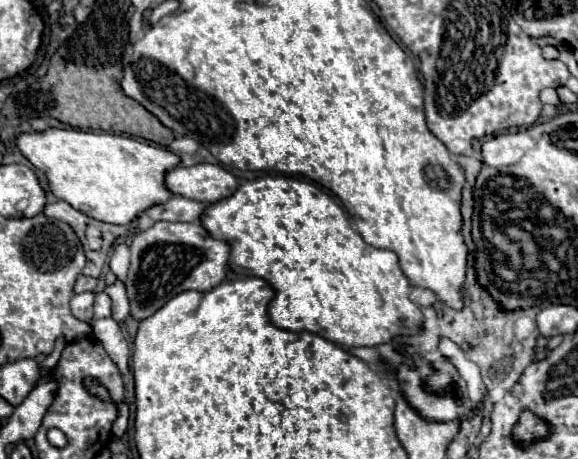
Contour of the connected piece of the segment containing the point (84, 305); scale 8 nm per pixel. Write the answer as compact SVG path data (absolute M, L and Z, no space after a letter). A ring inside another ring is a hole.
M82 292L82 294L74 294L70 300L70 310L76 318L85 318L85 321L92 323L94 292Z

